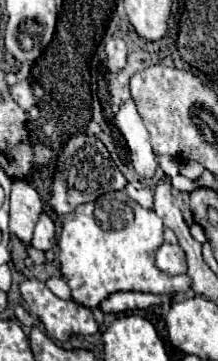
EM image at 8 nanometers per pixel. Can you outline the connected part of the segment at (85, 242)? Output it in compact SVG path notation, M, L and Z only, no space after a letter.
M123 190L109 192L89 204L79 204L63 218L59 238L61 272L71 288L73 300L93 308L113 292L151 292L181 294L189 290L189 276L161 274L153 266L153 254L163 242L163 222L147 208L141 208Z

